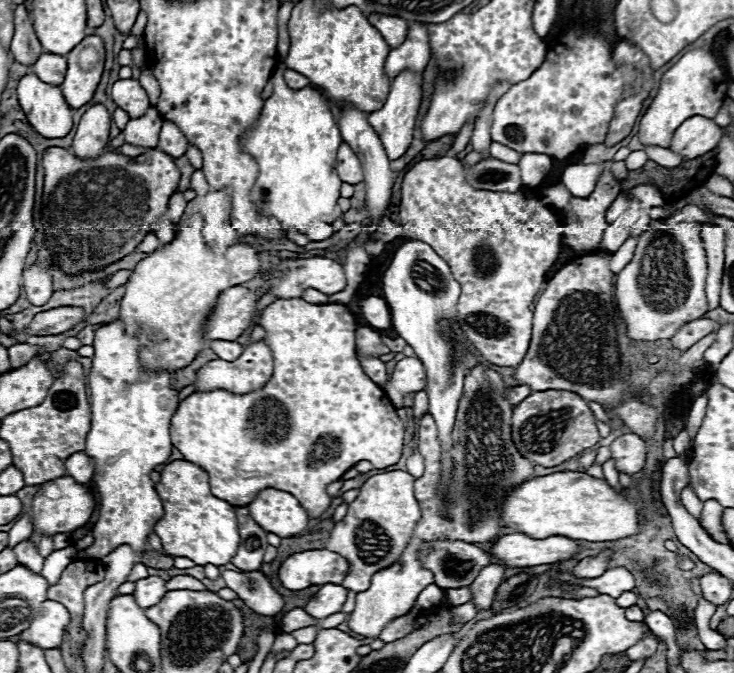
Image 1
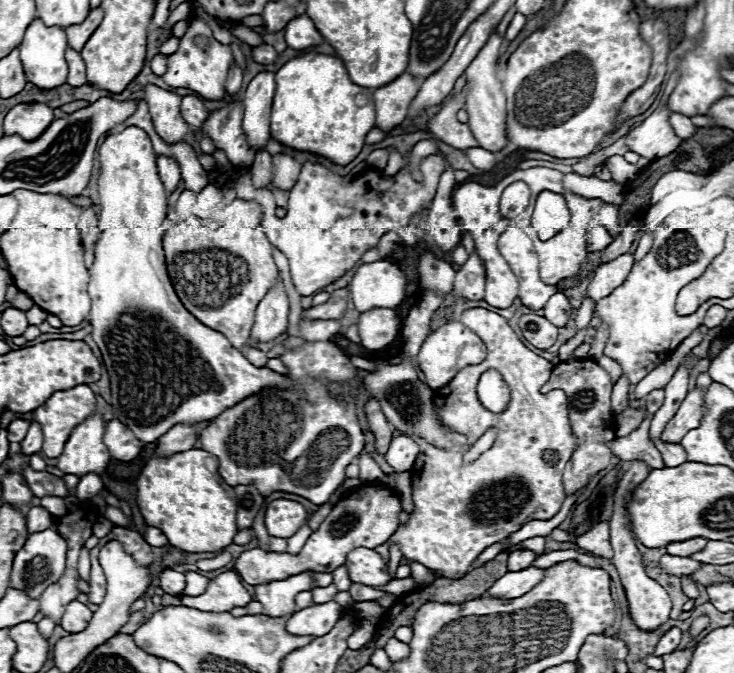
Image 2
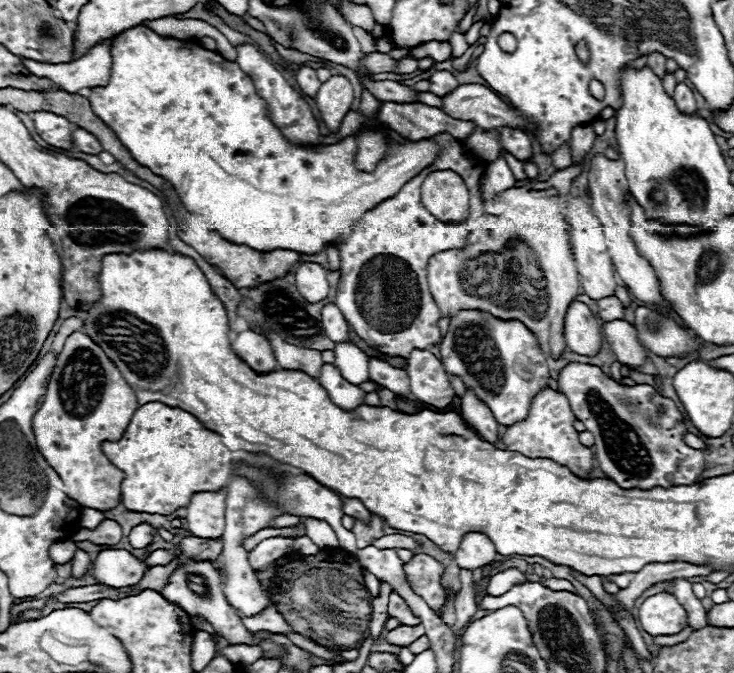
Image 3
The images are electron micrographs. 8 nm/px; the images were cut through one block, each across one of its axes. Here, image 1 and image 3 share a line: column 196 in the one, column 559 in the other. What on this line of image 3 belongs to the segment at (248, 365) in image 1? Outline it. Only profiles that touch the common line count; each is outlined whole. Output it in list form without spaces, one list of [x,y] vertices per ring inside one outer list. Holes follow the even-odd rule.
[[[570,362],[560,370],[558,390],[568,398],[572,412],[586,430],[594,434],[594,456],[602,472],[620,488],[654,488],[694,484],[704,468],[700,450],[688,448],[682,440],[686,424],[674,400],[656,394],[648,384],[622,386],[608,378],[598,366]]]

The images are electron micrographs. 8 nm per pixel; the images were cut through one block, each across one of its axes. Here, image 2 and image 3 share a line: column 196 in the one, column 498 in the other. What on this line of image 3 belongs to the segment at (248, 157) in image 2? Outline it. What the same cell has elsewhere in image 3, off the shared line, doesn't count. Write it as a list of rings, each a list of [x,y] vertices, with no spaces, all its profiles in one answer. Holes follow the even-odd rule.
[[[502,126],[498,130],[498,140],[506,152],[516,156],[518,160],[530,160],[532,158],[532,142],[528,134],[524,134],[520,128]]]

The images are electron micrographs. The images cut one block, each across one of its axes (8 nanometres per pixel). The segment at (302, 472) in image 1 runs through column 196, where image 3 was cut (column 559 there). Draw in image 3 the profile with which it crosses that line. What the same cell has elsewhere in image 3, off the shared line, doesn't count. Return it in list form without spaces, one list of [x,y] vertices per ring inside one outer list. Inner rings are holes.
[[[544,388],[532,398],[526,420],[506,426],[506,430],[500,436],[500,444],[504,450],[520,452],[528,458],[550,458],[556,464],[570,468],[572,474],[576,474],[580,478],[588,478],[592,472],[594,452],[588,446],[580,444],[574,422],[576,422],[576,416],[568,404],[568,398],[562,392]]]

